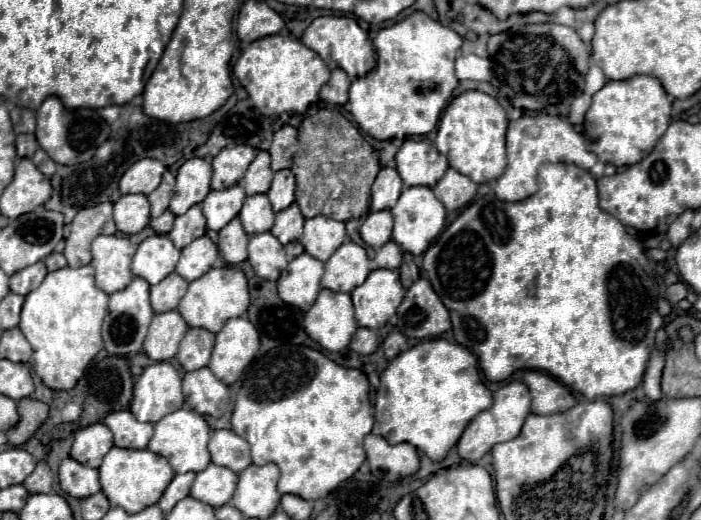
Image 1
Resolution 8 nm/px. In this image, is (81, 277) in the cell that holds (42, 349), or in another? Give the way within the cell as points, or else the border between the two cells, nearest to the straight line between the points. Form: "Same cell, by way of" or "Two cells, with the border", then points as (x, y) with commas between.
Same cell, by way of (59, 316)

